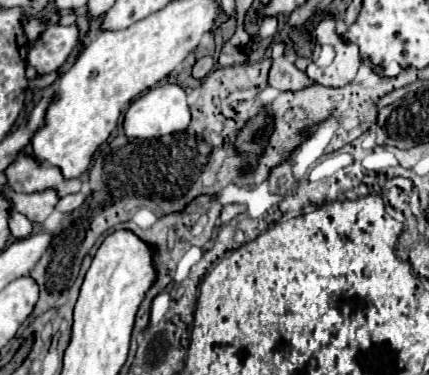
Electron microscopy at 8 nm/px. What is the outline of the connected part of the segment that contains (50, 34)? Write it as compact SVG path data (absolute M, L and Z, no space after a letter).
M51 24L29 50L29 64L37 68L37 72L49 74L67 60L73 46L77 44L79 30L75 26L59 26Z

